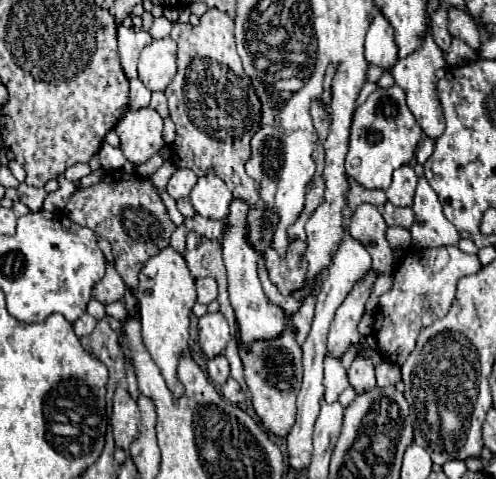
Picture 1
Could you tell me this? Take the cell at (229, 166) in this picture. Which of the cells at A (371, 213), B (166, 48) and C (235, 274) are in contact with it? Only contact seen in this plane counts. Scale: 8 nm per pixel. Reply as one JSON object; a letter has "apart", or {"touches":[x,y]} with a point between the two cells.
{"A":"apart","B":{"touches":[175,61]},"C":{"touches":[244,200]}}

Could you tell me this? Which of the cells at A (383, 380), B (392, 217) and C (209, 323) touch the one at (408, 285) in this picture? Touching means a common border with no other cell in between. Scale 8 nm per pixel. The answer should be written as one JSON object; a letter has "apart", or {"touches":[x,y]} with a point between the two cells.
{"A":{"touches":[393,363]},"B":"apart","C":"apart"}

